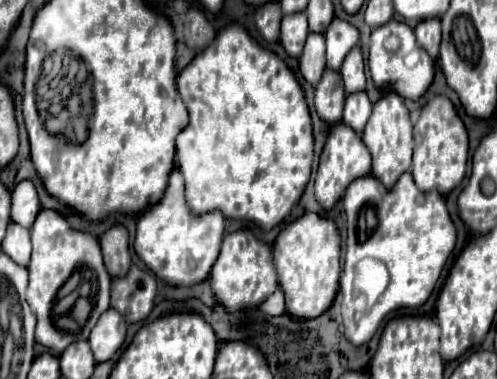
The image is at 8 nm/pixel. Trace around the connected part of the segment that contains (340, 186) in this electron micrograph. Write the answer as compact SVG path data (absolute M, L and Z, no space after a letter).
M339 123L335 125L335 129L329 131L325 149L321 153L321 163L317 169L317 177L315 177L315 199L317 203L329 211L345 193L347 185L359 177L365 177L371 171L371 153L367 153L367 147L363 145L361 137L357 133L351 133L351 129L347 129L347 125Z

